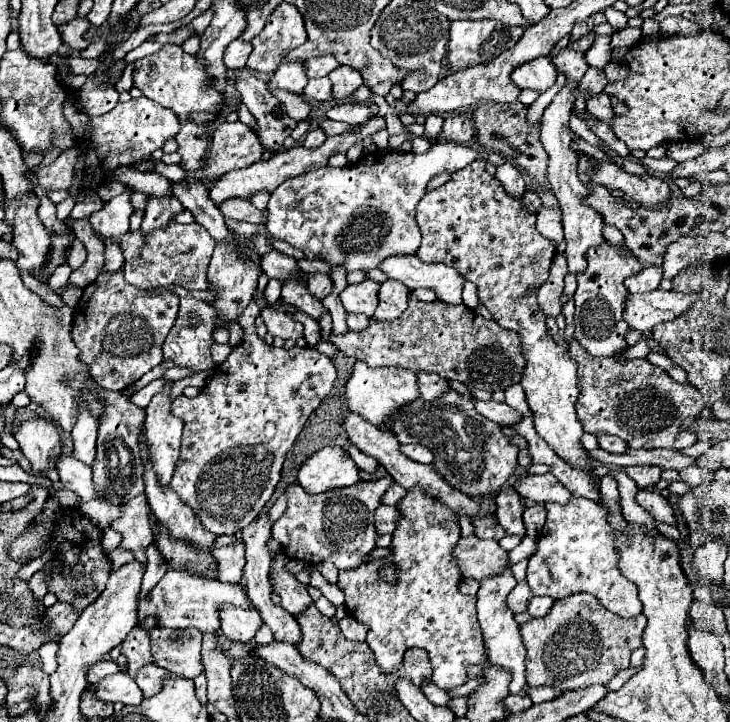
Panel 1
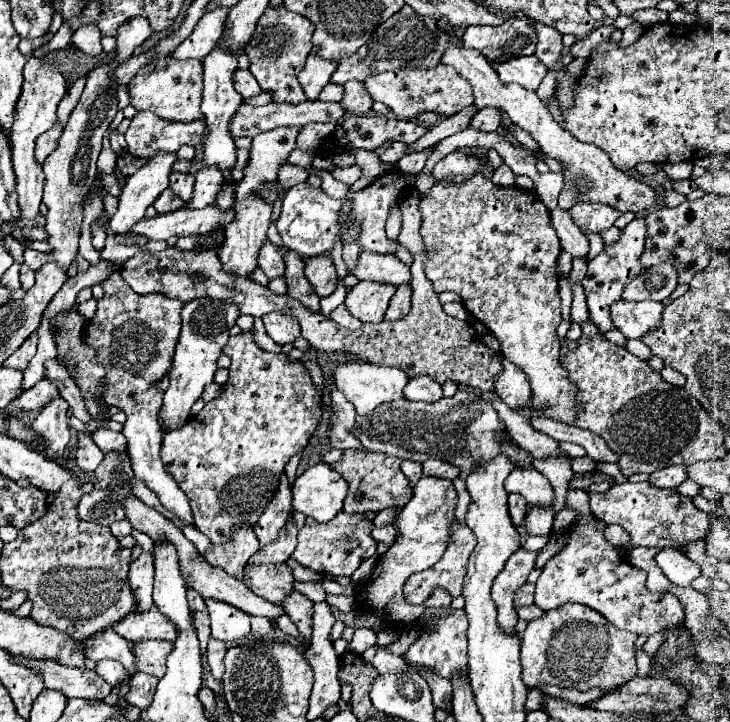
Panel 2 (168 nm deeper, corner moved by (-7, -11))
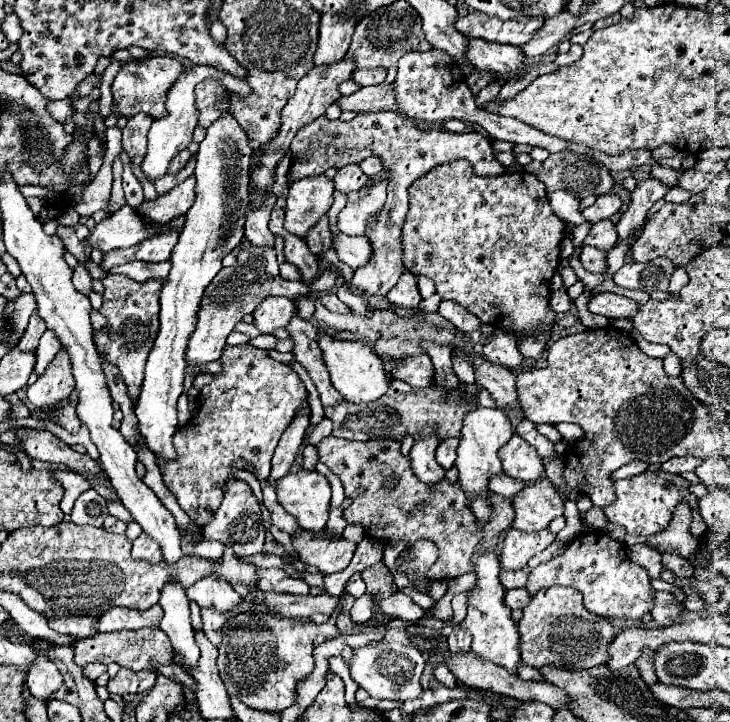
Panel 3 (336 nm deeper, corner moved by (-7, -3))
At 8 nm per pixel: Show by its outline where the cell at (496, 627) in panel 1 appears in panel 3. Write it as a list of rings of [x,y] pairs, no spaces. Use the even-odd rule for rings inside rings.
[[[511,528],[507,532],[507,538],[501,550],[501,566],[505,570],[521,570],[535,554],[545,550],[553,540],[555,540],[555,534],[551,534],[549,530],[525,534]]]

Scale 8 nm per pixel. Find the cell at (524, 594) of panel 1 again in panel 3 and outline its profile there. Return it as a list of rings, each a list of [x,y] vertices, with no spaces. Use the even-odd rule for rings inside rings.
[[[525,566],[525,568],[517,570],[517,572],[505,572],[505,570],[503,570],[503,572],[501,572],[501,584],[503,584],[507,590],[511,590],[511,588],[525,588],[529,572],[531,572],[529,566]]]

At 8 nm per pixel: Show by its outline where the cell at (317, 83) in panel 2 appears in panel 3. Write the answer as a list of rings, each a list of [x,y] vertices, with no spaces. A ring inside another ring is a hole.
[[[321,16],[319,42],[315,50],[315,66],[337,64],[349,48],[355,24],[347,16]]]

